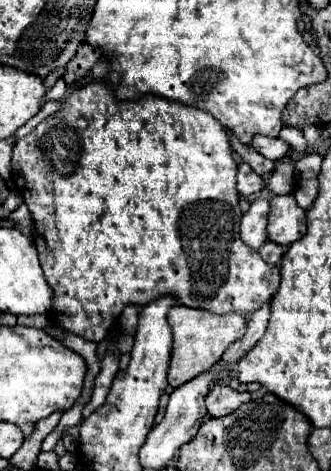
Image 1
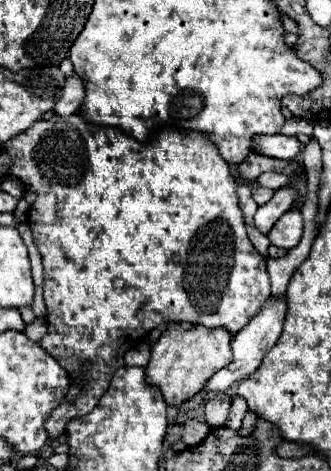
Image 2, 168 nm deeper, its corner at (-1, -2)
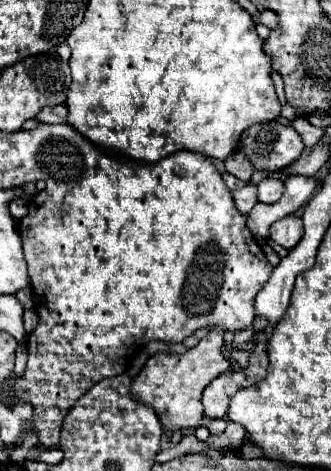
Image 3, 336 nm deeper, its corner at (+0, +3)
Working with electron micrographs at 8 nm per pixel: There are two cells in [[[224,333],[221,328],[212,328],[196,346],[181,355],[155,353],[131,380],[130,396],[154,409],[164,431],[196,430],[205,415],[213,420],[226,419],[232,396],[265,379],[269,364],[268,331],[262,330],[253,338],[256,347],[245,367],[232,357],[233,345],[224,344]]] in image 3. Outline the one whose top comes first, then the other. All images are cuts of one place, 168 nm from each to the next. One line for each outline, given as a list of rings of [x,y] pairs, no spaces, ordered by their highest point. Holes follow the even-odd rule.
[[[212,328],[208,335],[186,353],[155,353],[131,380],[130,396],[154,409],[164,431],[196,430],[203,414],[202,393],[205,387],[228,371],[229,361],[222,356],[225,330]]]
[[[260,331],[253,338],[256,344],[248,365],[242,367],[231,355],[233,345],[222,346],[222,356],[229,361],[228,371],[211,381],[202,393],[203,414],[210,419],[226,419],[231,398],[237,391],[265,379],[269,364],[267,353],[268,331]]]

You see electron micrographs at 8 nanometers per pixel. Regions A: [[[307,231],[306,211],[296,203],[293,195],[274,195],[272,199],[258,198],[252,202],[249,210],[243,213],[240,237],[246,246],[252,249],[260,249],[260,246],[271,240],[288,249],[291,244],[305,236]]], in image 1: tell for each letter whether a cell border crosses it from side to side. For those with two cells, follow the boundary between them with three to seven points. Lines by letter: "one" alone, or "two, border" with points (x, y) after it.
A: two, border (269, 200), (269, 211), (266, 216), (266, 235), (268, 239)

